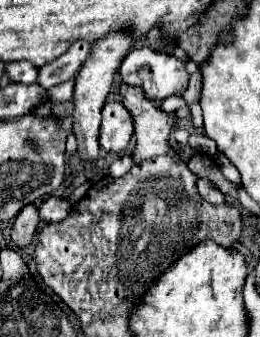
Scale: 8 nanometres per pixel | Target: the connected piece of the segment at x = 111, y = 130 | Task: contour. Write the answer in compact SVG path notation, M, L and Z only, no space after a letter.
M119 100L105 102L99 144L107 152L119 154L121 150L127 148L131 136L133 136L133 118L125 110L125 106L121 106Z

